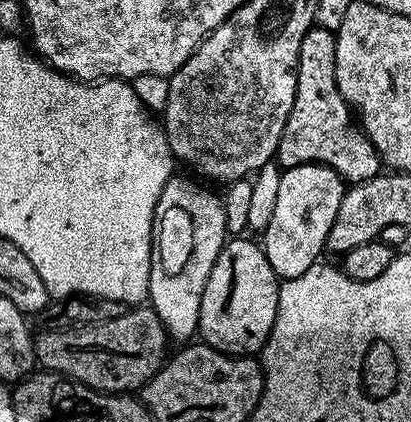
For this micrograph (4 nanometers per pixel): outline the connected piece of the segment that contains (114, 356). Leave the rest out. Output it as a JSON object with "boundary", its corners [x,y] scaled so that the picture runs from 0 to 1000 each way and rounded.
{"boundary":[[[363,723],[309,732],[302,749],[197,777],[151,777],[95,789],[88,848],[114,879],[139,882],[251,929],[326,929],[406,855],[409,794],[389,749]]]}

